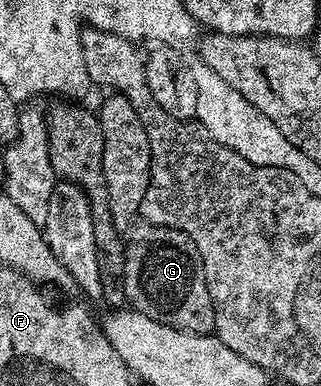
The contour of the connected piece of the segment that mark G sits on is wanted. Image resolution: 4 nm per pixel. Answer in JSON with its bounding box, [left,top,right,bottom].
[121,221,214,333]

